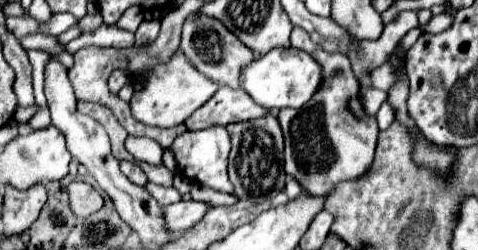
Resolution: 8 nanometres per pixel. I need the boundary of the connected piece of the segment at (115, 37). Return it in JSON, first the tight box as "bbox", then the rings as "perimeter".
{"bbox":[66,25,134,55],"perimeter":[[[100,25],[94,33],[66,43],[66,51],[74,55],[78,49],[88,47],[88,45],[104,45],[104,47],[120,47],[120,49],[132,47],[134,45],[134,33],[116,29],[116,25]]]}

